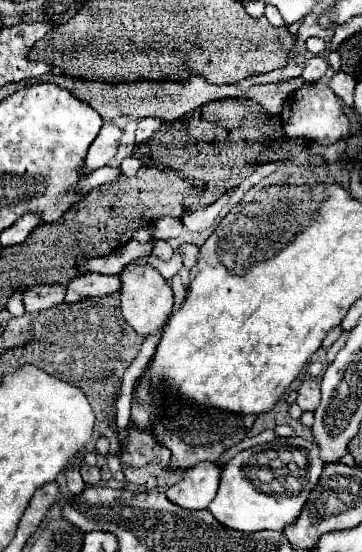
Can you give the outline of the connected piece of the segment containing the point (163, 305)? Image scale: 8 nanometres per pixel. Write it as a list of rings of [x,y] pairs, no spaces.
[[[127,264],[121,274],[121,312],[125,322],[139,334],[155,334],[173,310],[173,290],[151,264]]]

